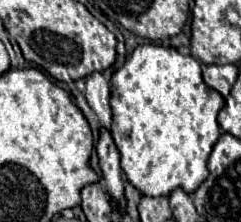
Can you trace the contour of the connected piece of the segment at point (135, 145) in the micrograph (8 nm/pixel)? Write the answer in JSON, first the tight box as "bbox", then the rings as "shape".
{"bbox":[111,44,225,196],"shape":[[[143,44],[143,46],[137,46],[135,52],[125,60],[125,64],[113,74],[111,78],[111,110],[113,110],[113,122],[111,122],[111,134],[113,134],[113,140],[121,152],[121,168],[127,176],[127,180],[145,196],[169,196],[173,190],[177,188],[183,188],[187,194],[191,194],[193,190],[197,190],[205,178],[209,176],[209,170],[207,170],[207,160],[209,160],[209,154],[211,154],[211,148],[213,144],[217,142],[217,138],[221,136],[221,128],[219,128],[219,122],[217,122],[217,114],[219,110],[223,108],[225,100],[223,96],[209,88],[203,78],[201,78],[201,66],[199,62],[193,58],[193,56],[183,56],[179,54],[175,48],[163,48],[163,46],[155,46],[155,44]]]}

